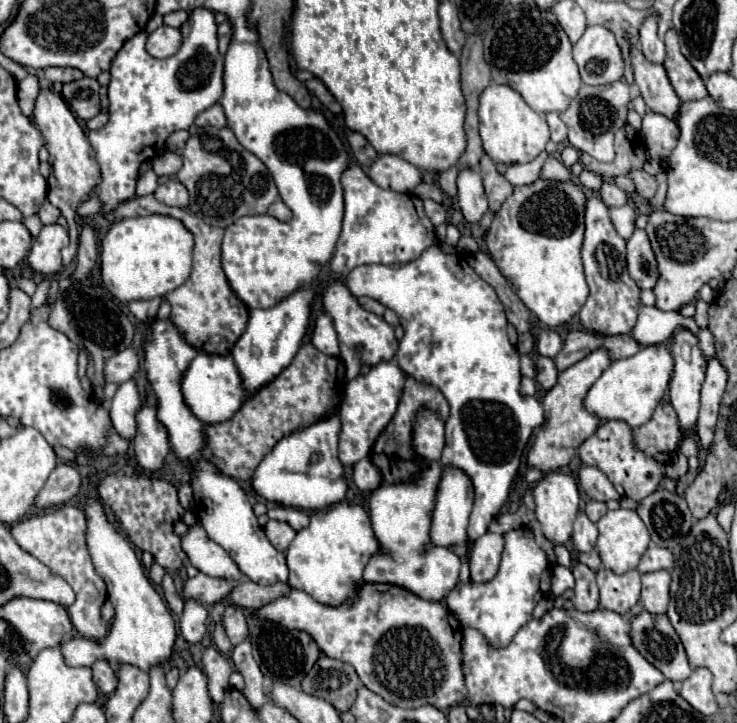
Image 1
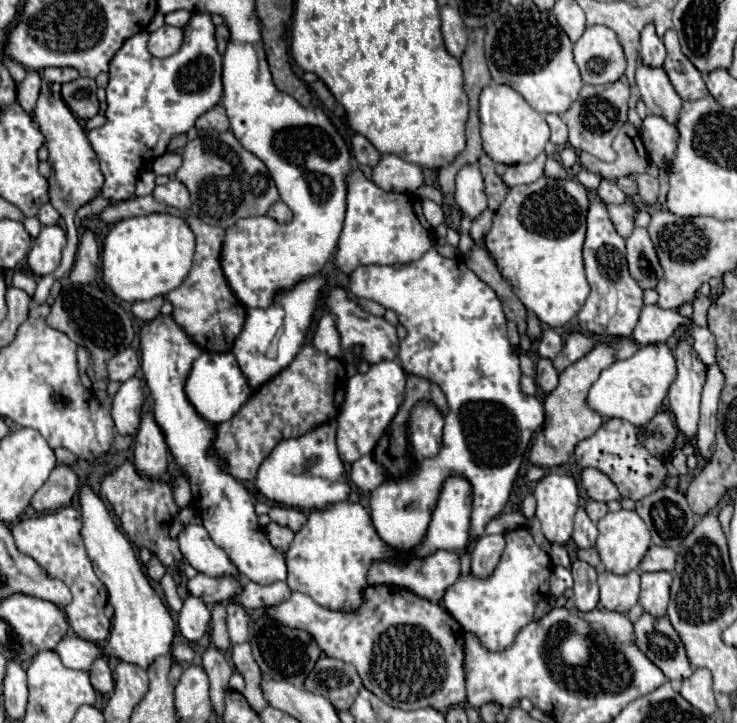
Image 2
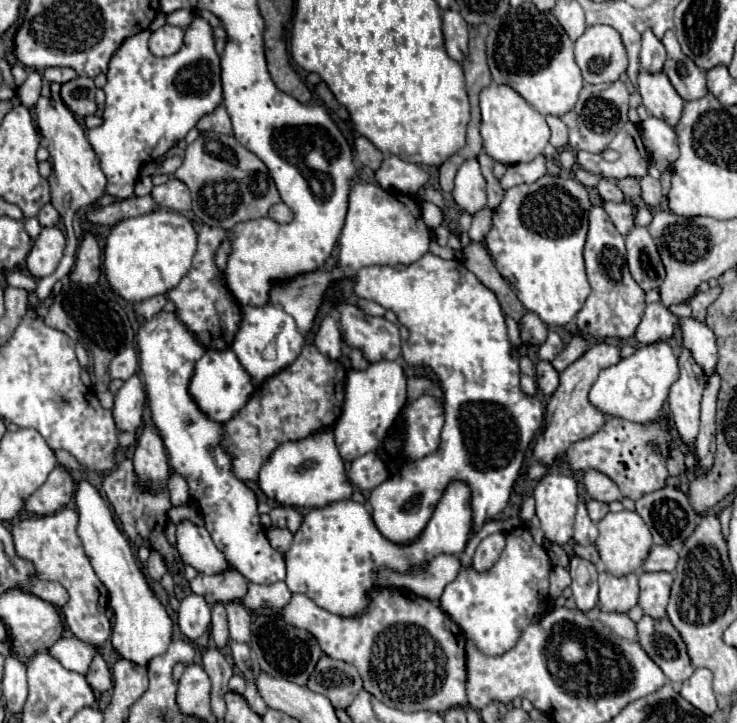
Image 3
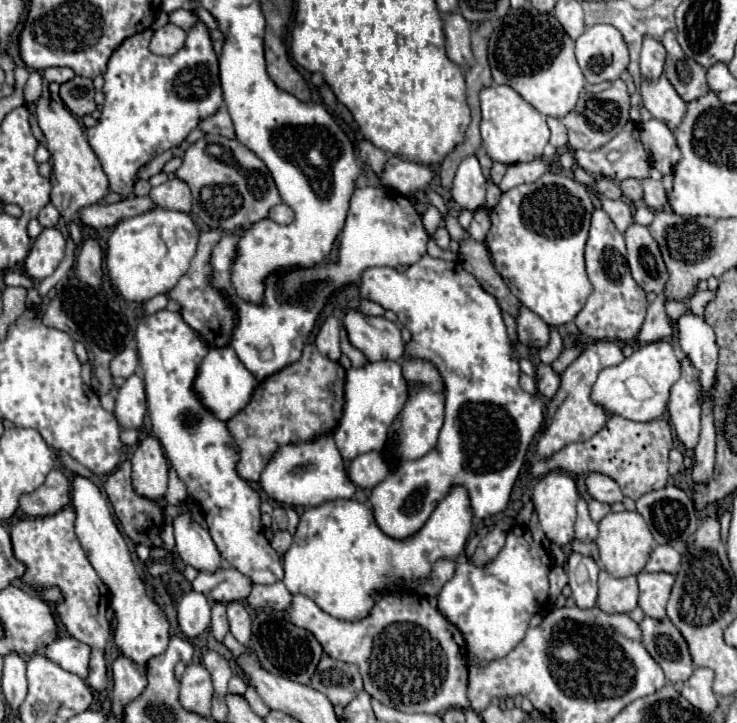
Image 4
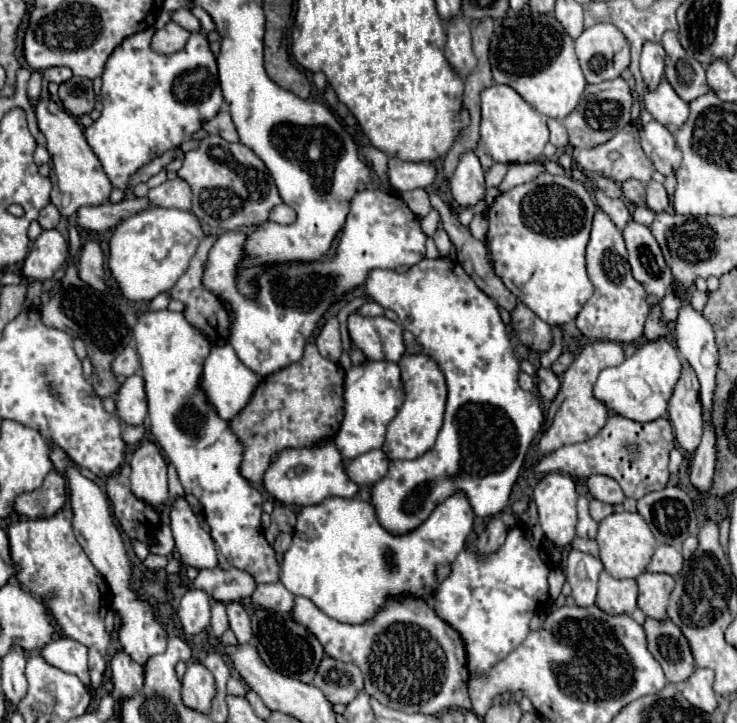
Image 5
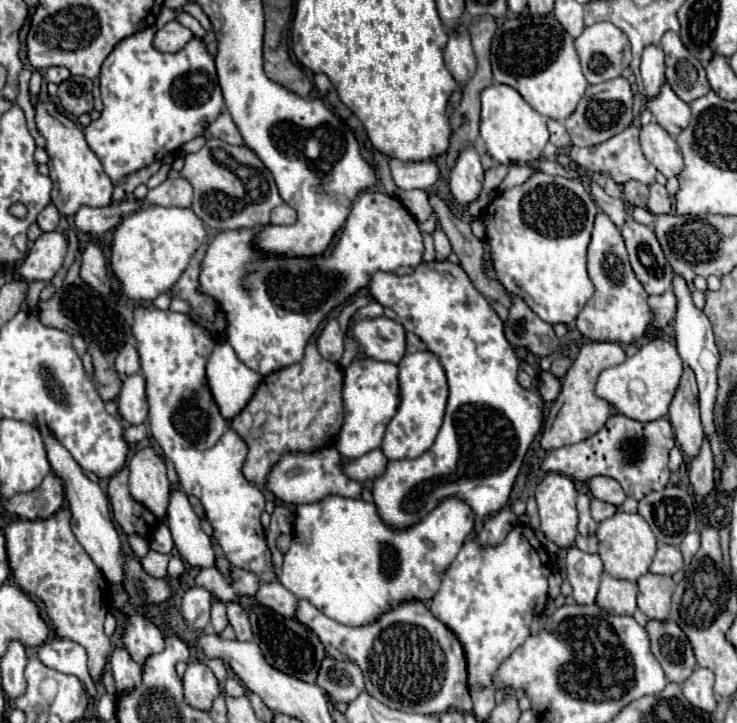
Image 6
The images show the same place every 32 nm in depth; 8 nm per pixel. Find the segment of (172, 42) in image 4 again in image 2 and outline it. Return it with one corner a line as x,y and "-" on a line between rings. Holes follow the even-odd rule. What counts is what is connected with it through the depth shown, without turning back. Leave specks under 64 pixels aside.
162,26
156,32
150,34
148,40
148,52
156,58
166,58
178,52
178,48
182,46
182,28
174,28
174,26

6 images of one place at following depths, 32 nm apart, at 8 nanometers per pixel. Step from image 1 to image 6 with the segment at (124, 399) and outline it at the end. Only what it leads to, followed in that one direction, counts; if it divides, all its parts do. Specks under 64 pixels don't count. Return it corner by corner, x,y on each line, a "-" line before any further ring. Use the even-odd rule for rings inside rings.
132,374
124,380
116,400
120,416
130,424
142,424
148,416
146,382
142,374

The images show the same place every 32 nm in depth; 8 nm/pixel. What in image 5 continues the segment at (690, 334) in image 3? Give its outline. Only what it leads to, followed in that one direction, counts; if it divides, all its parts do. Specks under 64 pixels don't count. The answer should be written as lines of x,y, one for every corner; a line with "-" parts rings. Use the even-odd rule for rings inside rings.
682,294
682,310
678,314
676,320
676,340
678,340
678,348
682,358
696,370
698,380
700,380
700,400
702,400
702,410
704,410
704,418
710,418
710,410
712,410
712,396
714,396
714,378
716,378
716,368
718,368
718,348
714,342
714,330
708,324
708,320
692,310
688,296

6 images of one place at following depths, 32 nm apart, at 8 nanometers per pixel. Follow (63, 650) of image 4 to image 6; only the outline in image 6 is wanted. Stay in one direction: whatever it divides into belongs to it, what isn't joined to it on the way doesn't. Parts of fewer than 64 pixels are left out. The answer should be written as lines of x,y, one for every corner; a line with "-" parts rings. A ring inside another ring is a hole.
54,638
54,640
48,640
46,644
42,644
36,654
42,660
42,664
46,664
48,668
78,676
89,696
93,699
96,698
96,686
91,679
88,666
86,666
84,646
80,646
72,640
56,640

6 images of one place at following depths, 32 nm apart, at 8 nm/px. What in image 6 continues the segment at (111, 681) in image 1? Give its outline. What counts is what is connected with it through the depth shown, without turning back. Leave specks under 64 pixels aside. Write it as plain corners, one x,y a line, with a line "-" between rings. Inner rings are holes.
64,506
44,520
10,522
4,530
6,550
16,584
44,602
44,612
54,622
58,638
74,640
86,648
90,676
100,682
110,654
110,638
104,634
104,618
112,608
112,592
102,572
74,538
70,516
72,514

